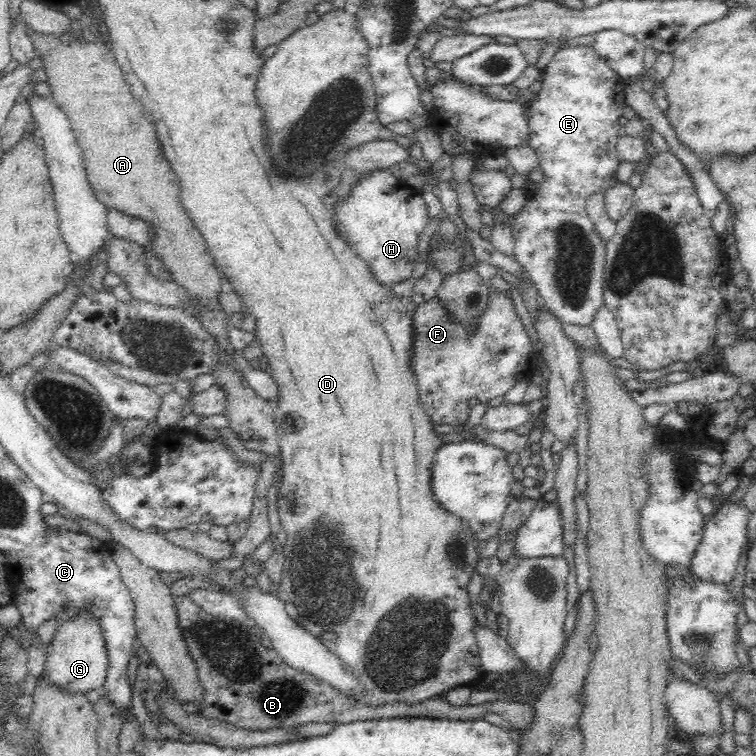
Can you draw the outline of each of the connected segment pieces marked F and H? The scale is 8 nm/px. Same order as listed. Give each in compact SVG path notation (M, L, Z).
M489 289L486 310L469 323L456 321L438 297L417 305L412 317L413 339L411 344L410 368L416 379L418 397L422 409L436 424L460 426L466 423L471 412L470 398L478 403L504 395L520 381L530 379L538 373L537 355L532 338L514 309L514 301L504 291Z
M376 169L358 179L350 194L333 204L329 219L378 282L389 287L412 276L419 234L429 220L427 208L420 190L398 181L390 169Z

